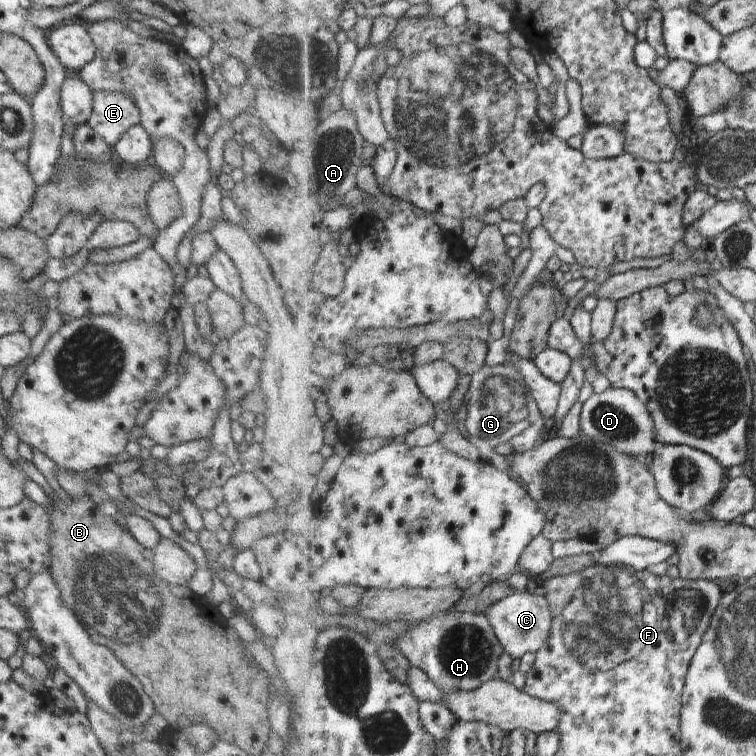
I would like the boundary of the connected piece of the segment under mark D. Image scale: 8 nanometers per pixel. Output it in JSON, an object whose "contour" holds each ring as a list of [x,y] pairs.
{"contour":[[[611,386],[603,393],[593,393],[584,403],[581,429],[588,438],[614,445],[619,450],[628,450],[628,454],[637,459],[653,456],[660,443],[657,422],[649,406],[633,390],[622,387]]]}

